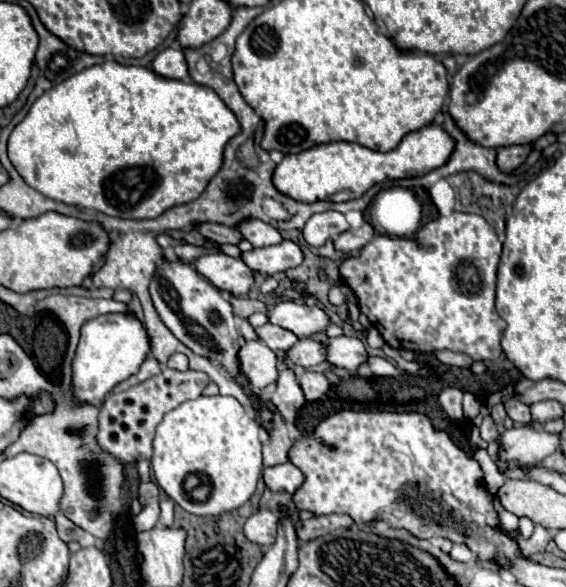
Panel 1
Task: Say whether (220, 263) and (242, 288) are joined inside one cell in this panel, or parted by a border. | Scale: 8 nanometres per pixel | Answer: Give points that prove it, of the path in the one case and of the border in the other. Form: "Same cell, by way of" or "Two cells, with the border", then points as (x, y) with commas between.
Same cell, by way of (220, 274)

